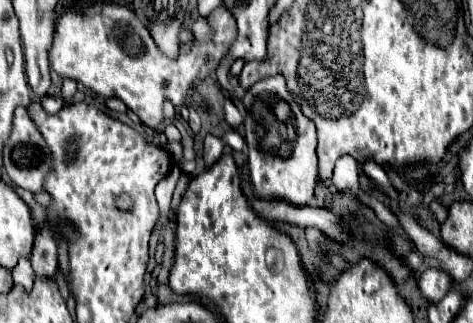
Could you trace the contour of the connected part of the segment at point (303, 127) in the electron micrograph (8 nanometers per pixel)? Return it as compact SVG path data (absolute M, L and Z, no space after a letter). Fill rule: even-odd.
M283 75L267 77L255 83L251 89L245 91L245 97L241 99L245 105L245 141L249 149L249 169L251 169L251 183L261 199L279 197L295 205L307 205L317 187L317 131L315 123L303 115L299 103L293 99L291 91L287 91L287 83Z

